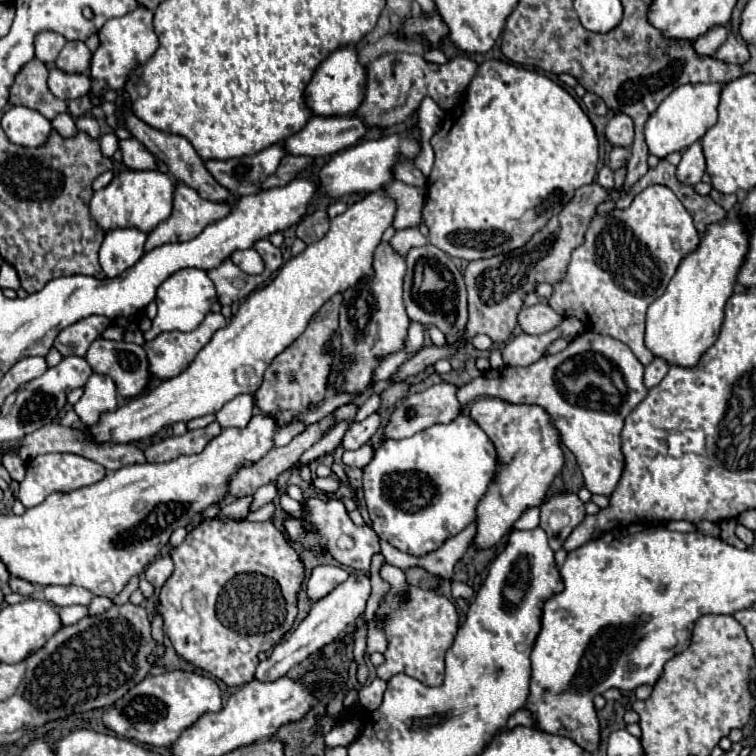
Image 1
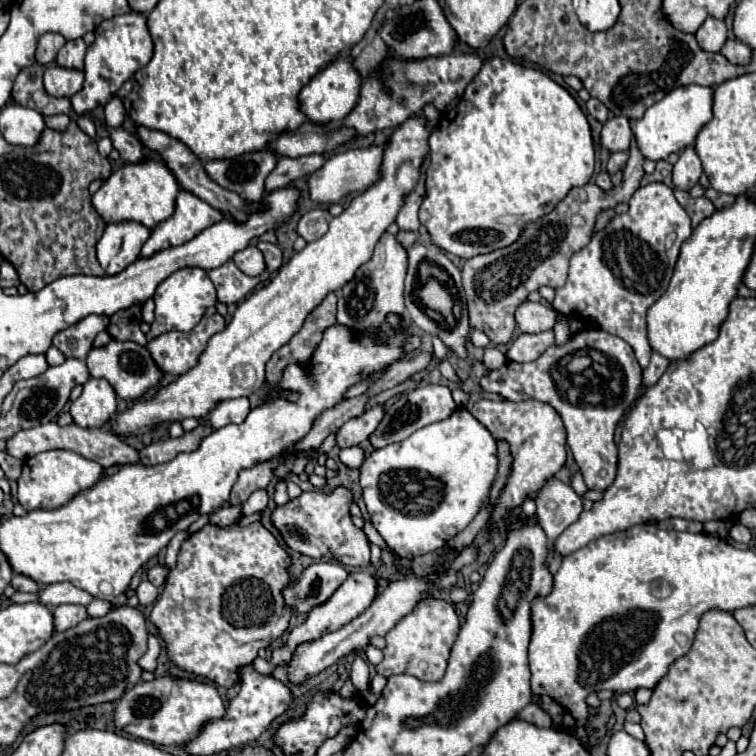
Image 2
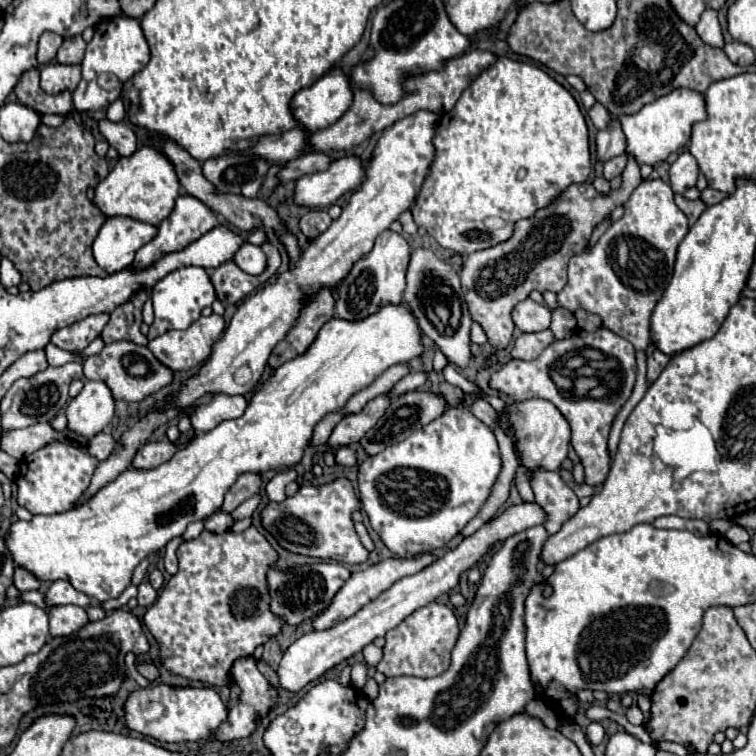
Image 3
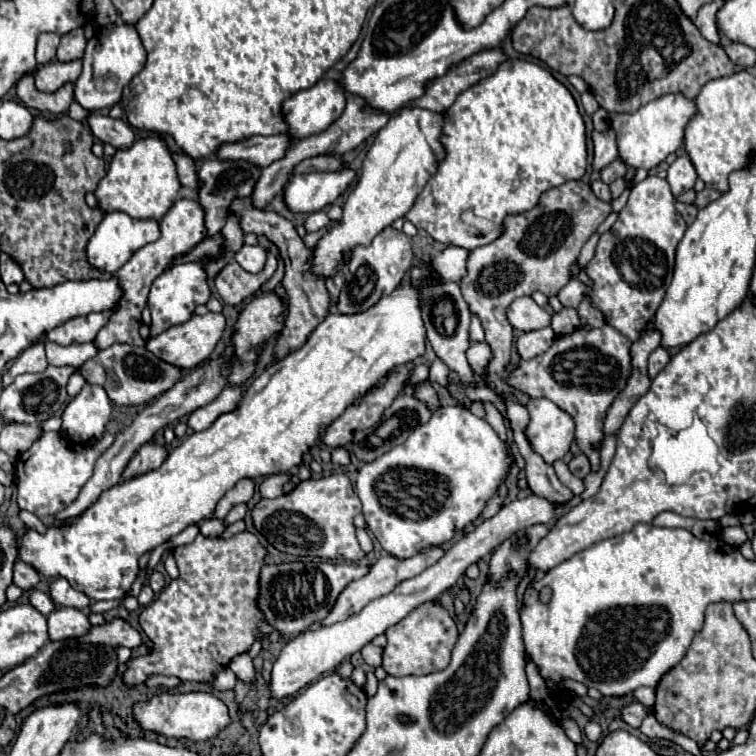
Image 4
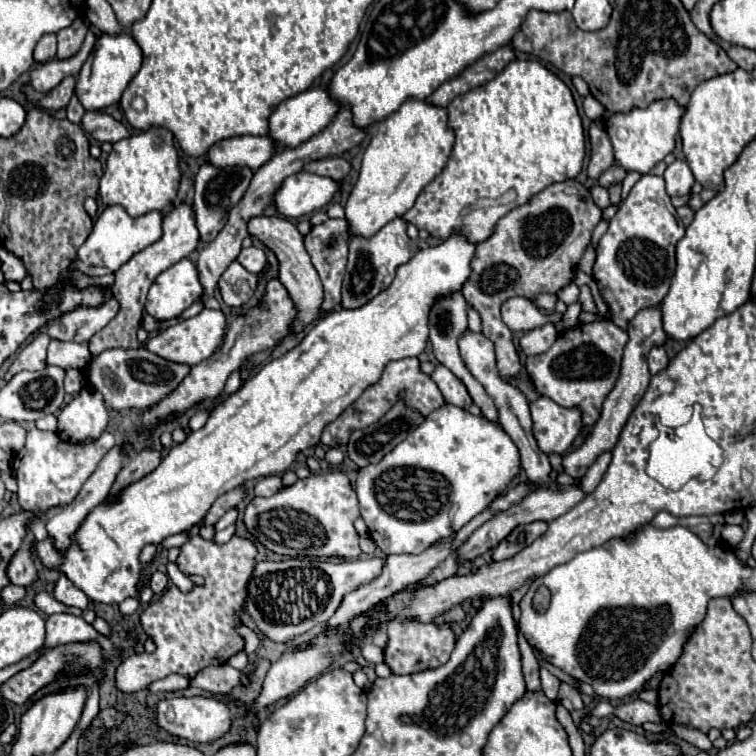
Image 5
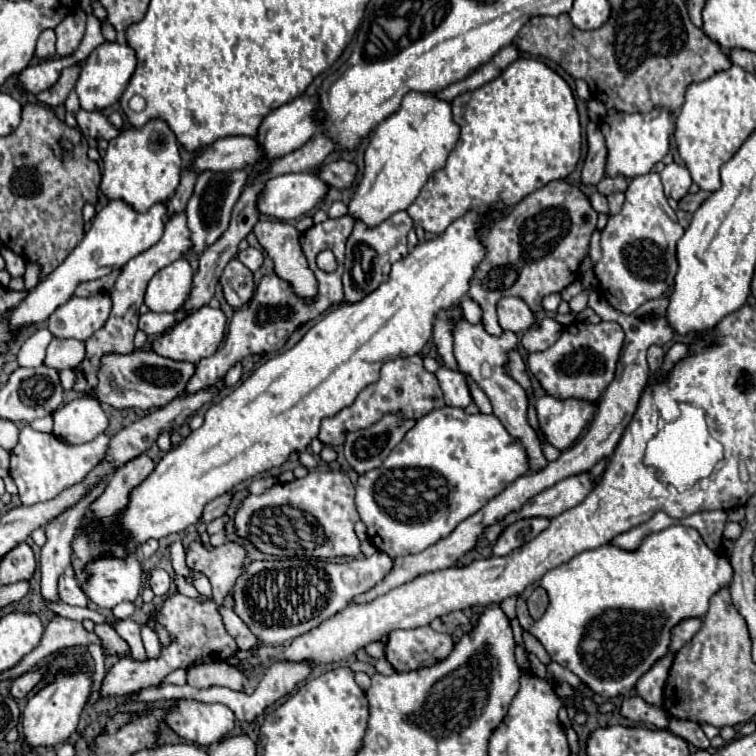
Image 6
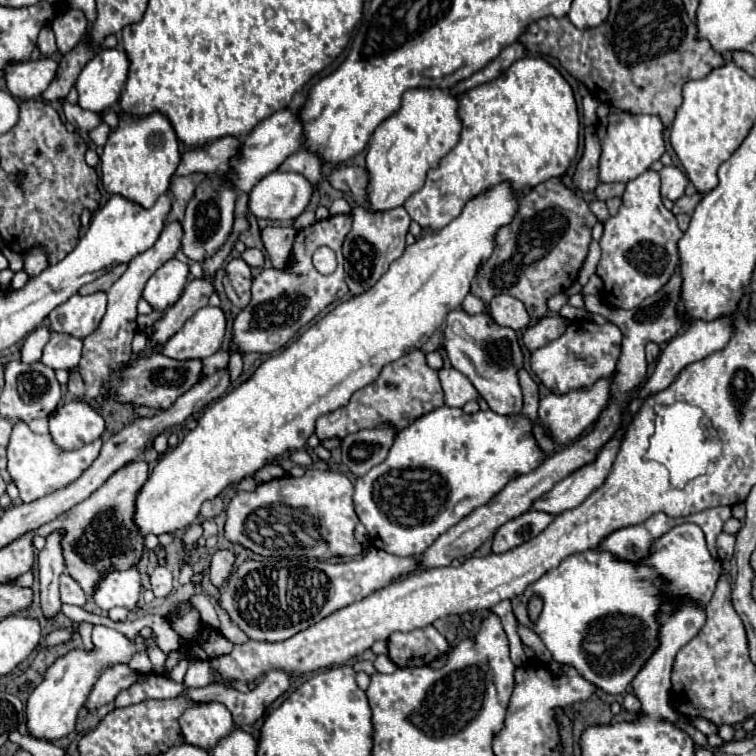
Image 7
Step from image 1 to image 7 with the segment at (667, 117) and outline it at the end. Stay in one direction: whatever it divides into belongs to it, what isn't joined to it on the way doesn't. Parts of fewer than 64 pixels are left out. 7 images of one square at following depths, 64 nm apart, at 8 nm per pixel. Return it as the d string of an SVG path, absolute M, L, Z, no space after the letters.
M612 112L598 122L596 132L602 142L600 156L600 182L630 182L636 176L644 174L652 162L660 160L666 150L664 144L664 122L656 114L630 114L630 112Z

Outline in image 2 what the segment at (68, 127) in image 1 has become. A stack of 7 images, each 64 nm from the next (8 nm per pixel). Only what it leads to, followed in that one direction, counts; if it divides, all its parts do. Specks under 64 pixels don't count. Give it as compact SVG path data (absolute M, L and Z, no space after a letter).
M66 114L46 118L46 126L52 130L58 130L58 132L64 132L68 128L68 124L70 124L70 116L66 116Z

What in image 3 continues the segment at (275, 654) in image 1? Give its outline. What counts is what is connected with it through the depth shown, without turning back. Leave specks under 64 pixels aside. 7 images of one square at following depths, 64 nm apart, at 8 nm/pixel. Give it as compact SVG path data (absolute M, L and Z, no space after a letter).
M422 554L422 556L412 558L412 560L384 560L384 562L378 562L378 564L370 566L368 570L354 572L344 582L344 586L338 590L338 594L332 600L332 604L326 610L322 610L320 614L316 614L316 616L310 618L312 628L314 630L328 630L330 626L336 626L338 622L350 618L350 614L356 614L358 610L362 610L362 606L366 606L366 602L372 602L374 598L378 598L378 594L382 594L384 590L388 590L396 580L400 580L404 576L410 576L410 574L416 574L422 568L426 568L428 564L432 564L432 562L434 562L432 554Z

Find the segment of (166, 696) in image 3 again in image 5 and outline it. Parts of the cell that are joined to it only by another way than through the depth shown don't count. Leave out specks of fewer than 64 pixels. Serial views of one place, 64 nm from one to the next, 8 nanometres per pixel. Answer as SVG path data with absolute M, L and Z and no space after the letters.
M172 696L172 698L164 698L156 704L154 722L156 722L156 726L170 732L172 736L186 738L190 742L212 742L212 740L220 738L224 732L228 732L232 714L230 714L228 706L220 700L216 700L214 696L192 696L192 698Z

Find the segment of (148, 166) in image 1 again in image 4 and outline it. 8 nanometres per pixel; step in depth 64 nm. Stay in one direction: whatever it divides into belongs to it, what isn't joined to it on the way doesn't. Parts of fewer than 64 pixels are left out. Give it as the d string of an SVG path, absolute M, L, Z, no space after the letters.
M92 114L88 118L92 134L104 144L112 144L116 150L128 150L134 144L134 132L128 122L112 120L110 116Z

